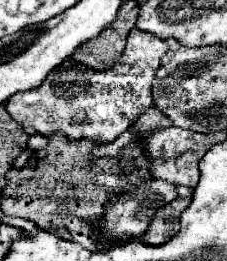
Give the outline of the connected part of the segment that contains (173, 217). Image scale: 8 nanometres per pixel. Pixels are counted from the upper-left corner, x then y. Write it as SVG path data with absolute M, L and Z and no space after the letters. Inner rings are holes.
M180 197L174 199L172 203L164 205L152 219L146 235L144 235L144 243L150 245L162 245L166 243L170 237L174 237L180 229L180 213L190 205L188 197Z

